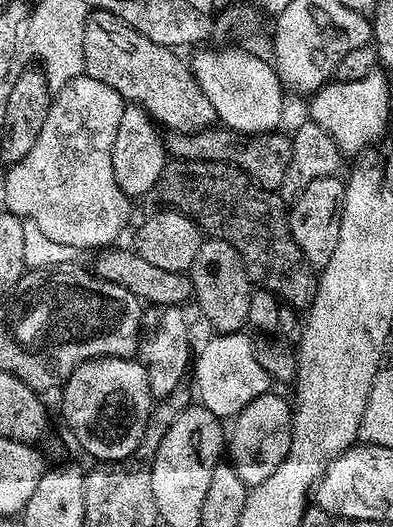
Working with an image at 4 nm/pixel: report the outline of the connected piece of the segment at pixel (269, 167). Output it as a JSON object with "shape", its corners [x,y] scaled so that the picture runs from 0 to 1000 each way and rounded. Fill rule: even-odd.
{"shape":[[[570,239],[522,243],[514,250],[445,250],[427,260],[425,288],[433,298],[455,304],[560,304],[601,311],[636,338],[672,357],[677,364],[702,366],[720,359],[720,338],[730,338],[730,307],[740,307],[740,264],[733,256],[712,258],[712,249],[677,256],[616,256],[606,262]]]}

